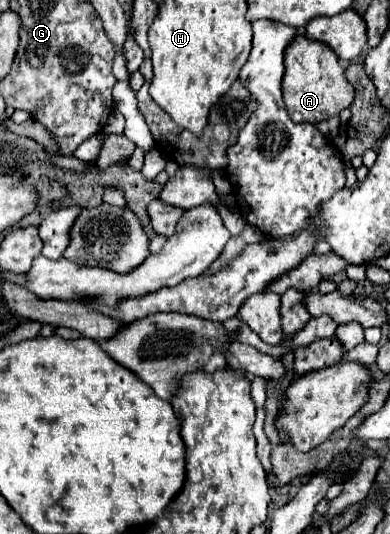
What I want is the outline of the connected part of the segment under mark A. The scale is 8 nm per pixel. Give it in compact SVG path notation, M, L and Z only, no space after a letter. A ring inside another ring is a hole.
M299 33L297 41L293 41L289 45L289 51L285 51L285 77L281 91L289 117L297 123L311 125L339 115L353 103L355 97L355 89L345 79L345 67L339 63L337 55L325 47L325 43L311 41L303 33Z

